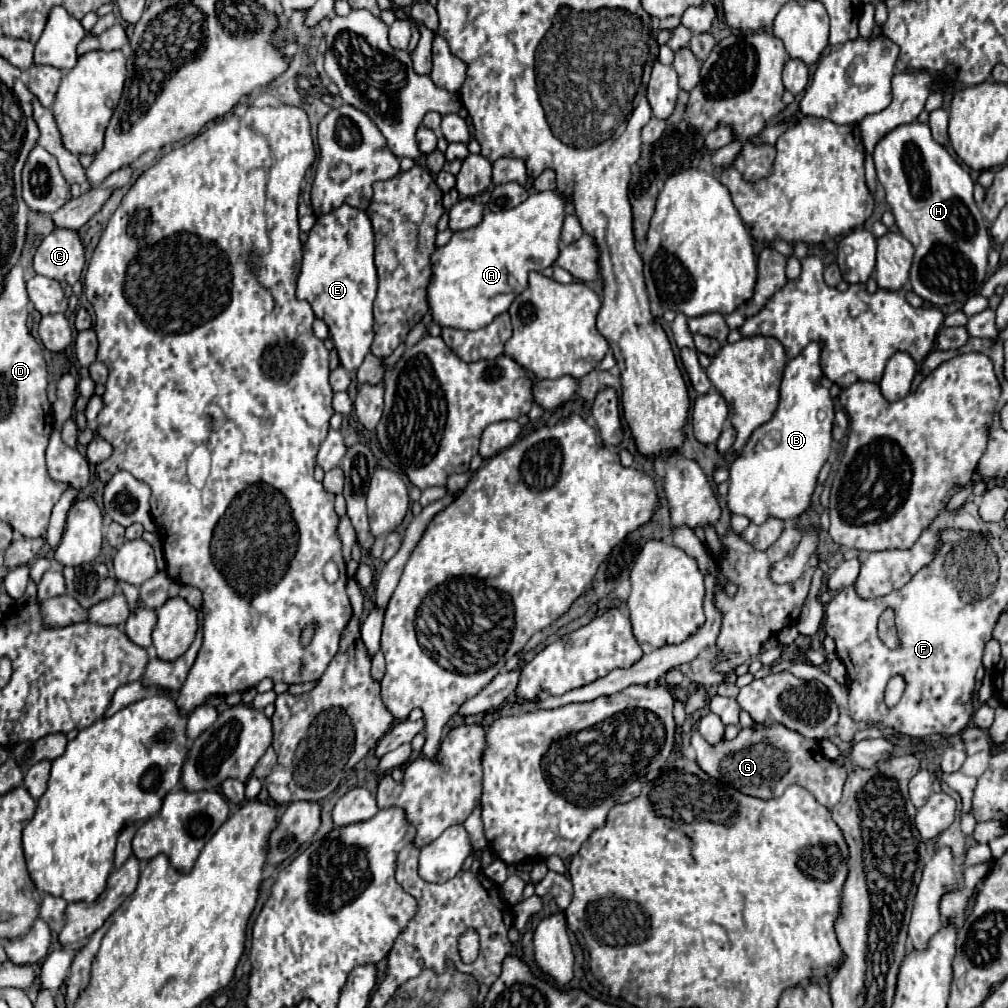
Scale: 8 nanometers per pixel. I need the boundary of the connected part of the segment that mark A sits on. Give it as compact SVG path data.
M543 191L529 195L521 205L507 211L487 211L483 221L471 229L455 231L449 243L435 249L431 255L431 283L427 287L427 301L431 307L433 323L453 329L481 329L497 315L505 313L513 299L527 287L529 271L543 271L553 265L559 253L559 233L565 219L565 201L555 191Z

